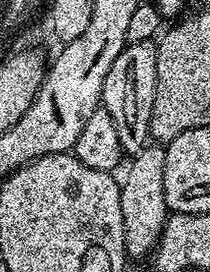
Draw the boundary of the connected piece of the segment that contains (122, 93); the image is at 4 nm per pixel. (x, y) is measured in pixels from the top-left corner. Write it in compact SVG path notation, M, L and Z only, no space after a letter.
M154 41L128 42L124 46L121 56L113 60L109 72L105 75L103 85L102 109L109 112L113 124L117 124L117 138L121 140L121 148L124 155L133 156L138 150L142 150L149 142L151 117L153 116L153 100L157 96L157 45Z

